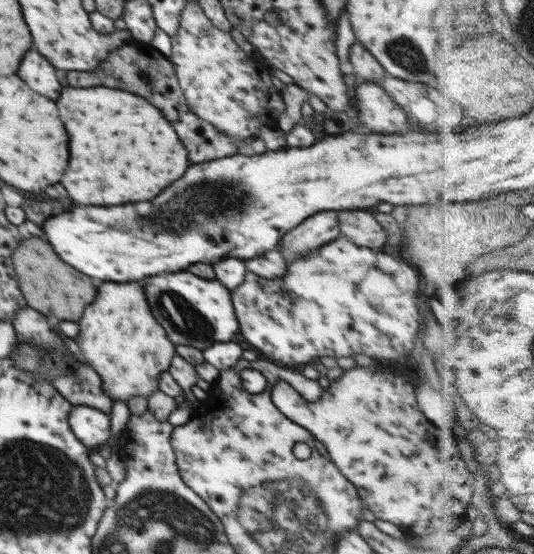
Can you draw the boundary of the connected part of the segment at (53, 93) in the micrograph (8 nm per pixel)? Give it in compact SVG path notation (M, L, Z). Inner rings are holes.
M30 50L22 62L20 62L20 68L18 68L18 76L28 82L28 86L32 90L36 90L38 94L50 98L50 100L56 100L60 96L60 82L58 82L58 76L56 76L56 68L42 56L38 54L36 50Z

